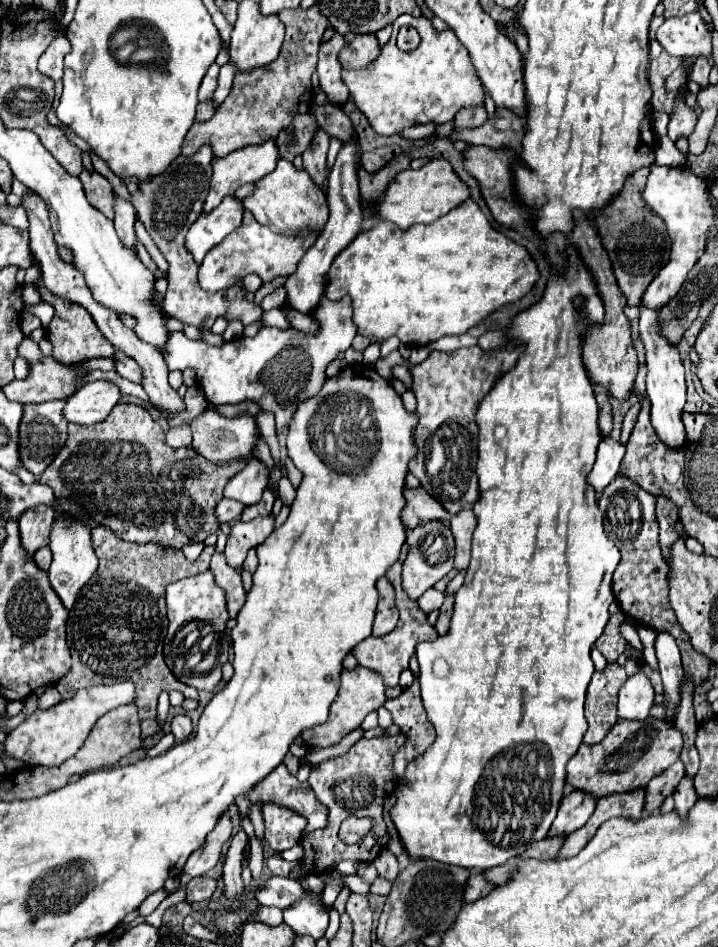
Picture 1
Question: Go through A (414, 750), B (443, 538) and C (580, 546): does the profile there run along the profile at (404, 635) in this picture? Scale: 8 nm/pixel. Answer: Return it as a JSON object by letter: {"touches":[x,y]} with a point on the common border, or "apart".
{"A":{"touches":[410,659]},"B":{"touches":[403,588]},"C":{"touches":[425,641]}}

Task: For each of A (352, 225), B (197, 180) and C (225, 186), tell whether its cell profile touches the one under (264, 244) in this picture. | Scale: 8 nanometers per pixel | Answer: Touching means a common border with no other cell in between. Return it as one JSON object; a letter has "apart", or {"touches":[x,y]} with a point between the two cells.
{"A":{"touches":[304,253]},"B":{"touches":[213,291]},"C":"apart"}

